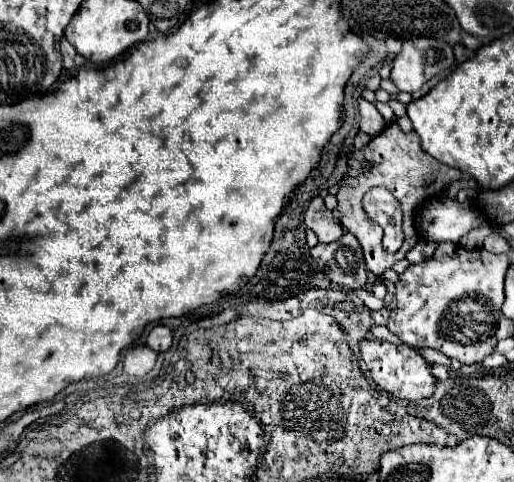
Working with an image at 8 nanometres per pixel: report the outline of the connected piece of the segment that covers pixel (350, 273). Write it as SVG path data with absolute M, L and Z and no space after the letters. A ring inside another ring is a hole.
M345 233L341 239L337 239L335 243L319 243L317 247L311 249L311 257L317 261L317 267L321 271L327 273L327 277L337 283L337 285L343 285L343 287L349 287L349 289L359 289L359 287L365 287L367 283L367 269L365 269L365 259L363 259L363 249L359 245L359 241L355 239L355 235L351 233Z

